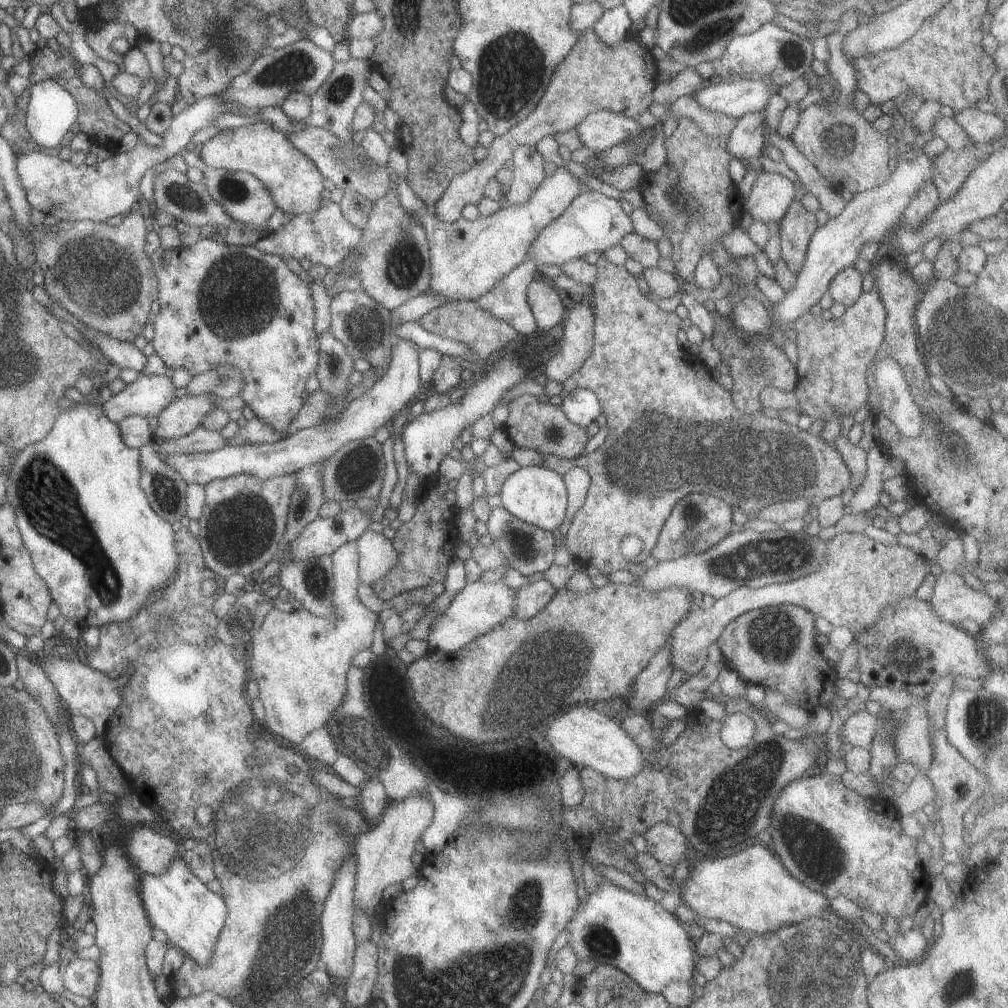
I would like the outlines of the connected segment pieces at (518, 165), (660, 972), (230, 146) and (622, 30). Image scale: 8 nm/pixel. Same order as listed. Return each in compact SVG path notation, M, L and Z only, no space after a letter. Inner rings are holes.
M520 146L513 150L509 160L513 180L505 191L506 205L525 204L545 176L541 154L534 146Z
M606 878L586 894L585 900L578 902L575 914L564 926L569 932L568 944L578 960L613 966L649 994L659 994L673 980L692 983L694 964L699 956L687 925L666 912L657 901L618 888Z
M265 122L223 129L209 138L196 151L207 167L228 171L245 171L254 176L269 192L275 208L293 214L315 212L319 208L323 178L309 158L295 150L287 137Z
M622 4L603 11L593 24L592 31L603 44L615 46L628 34L631 26L629 15Z

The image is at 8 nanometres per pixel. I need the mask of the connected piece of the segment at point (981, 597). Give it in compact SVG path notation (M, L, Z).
M941 571L934 579L927 602L935 616L943 622L959 626L964 619L972 619L982 625L1000 613L1001 602L969 588L958 573Z

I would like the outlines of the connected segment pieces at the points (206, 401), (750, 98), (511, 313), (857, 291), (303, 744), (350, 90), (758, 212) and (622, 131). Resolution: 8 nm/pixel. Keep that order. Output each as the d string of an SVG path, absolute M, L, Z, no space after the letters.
M195 394L175 397L156 416L156 427L153 444L162 440L181 438L195 430L203 420L203 416L215 407L214 396L210 394Z
M737 79L734 81L714 80L706 82L701 89L690 95L701 108L719 112L723 116L728 116L736 120L744 114L761 111L772 94L778 92L778 86L775 86L769 80L751 80Z
M524 258L509 274L501 276L497 284L474 300L493 318L509 324L519 337L529 340L538 331L526 301L526 286L535 278L537 266L531 258Z
M845 267L840 270L827 287L827 294L831 296L832 302L839 302L844 307L851 306L861 294L861 280L863 274L854 267Z
M325 726L312 730L303 740L297 744L301 754L306 758L319 760L321 764L333 764L333 761L339 755L335 748L335 743Z
M347 57L343 62L336 62L329 76L321 83L321 86L313 94L309 95L309 114L302 122L306 126L319 127L327 130L329 134L337 136L341 142L349 144L356 140L357 135L351 130L351 119L359 103L362 101L361 95L365 88L365 78L367 72L371 71L370 61L357 60Z
M759 171L749 196L742 199L742 212L755 221L779 222L792 203L794 188L791 181L778 173Z
M610 110L591 112L575 126L581 144L596 154L629 140L631 136L637 136L641 129L636 118Z

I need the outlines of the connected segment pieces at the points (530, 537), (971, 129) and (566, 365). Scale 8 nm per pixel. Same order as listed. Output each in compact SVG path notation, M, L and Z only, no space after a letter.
M494 507L485 521L487 532L497 550L505 557L507 568L517 570L523 576L543 572L552 565L555 539L551 531L544 531L536 526L527 524L510 515L503 507Z
M975 107L959 110L954 113L953 118L972 144L993 142L1005 132L1007 127L1002 117L993 113L981 112Z
M585 298L579 299L579 304L565 312L561 339L558 340L557 352L543 363L543 374L548 380L562 383L575 372L591 352L591 305L583 304Z

